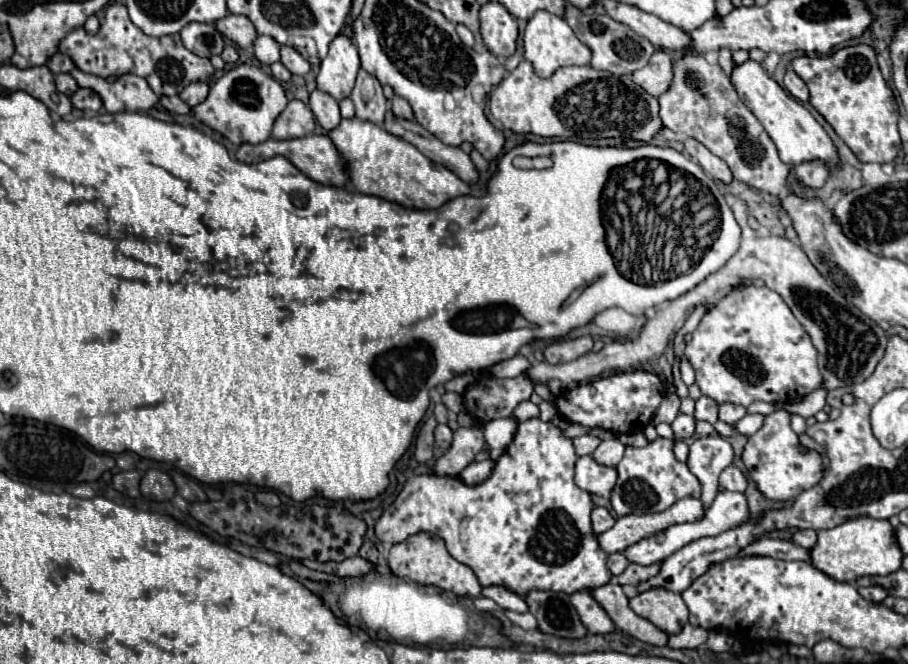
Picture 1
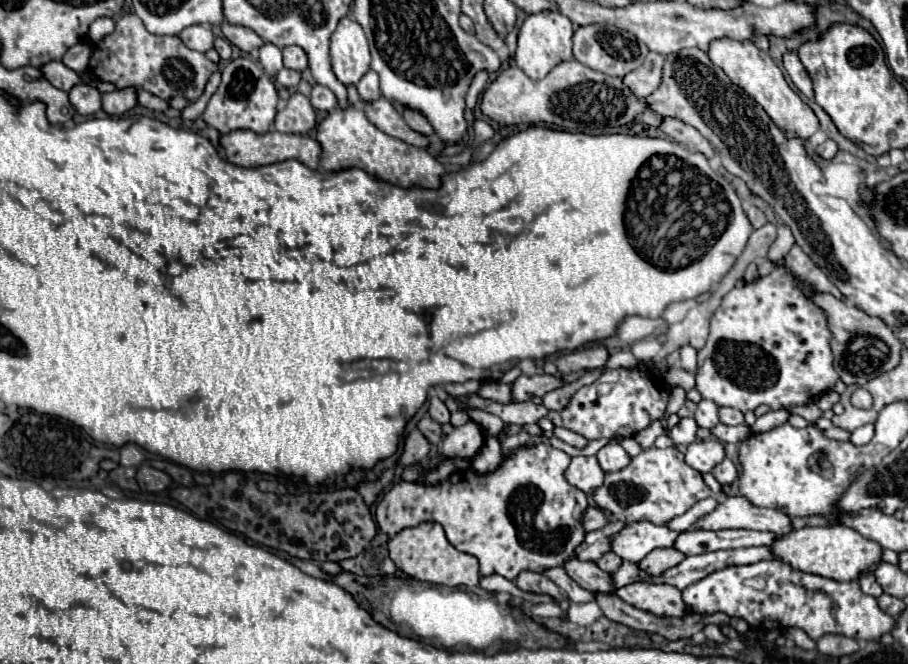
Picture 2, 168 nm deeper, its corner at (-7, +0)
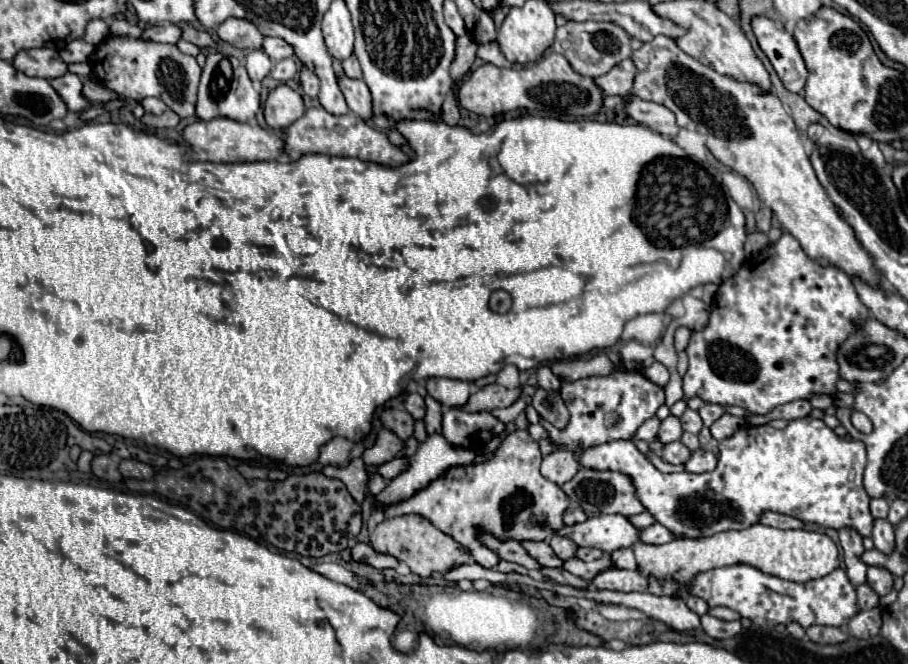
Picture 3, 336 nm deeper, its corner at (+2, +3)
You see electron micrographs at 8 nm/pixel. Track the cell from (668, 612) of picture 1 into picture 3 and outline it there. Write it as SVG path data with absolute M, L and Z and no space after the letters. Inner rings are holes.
M613 567L609 571L599 573L593 579L593 585L597 589L609 589L609 591L623 591L623 593L631 593L631 591L647 591L649 583L647 577L643 577L639 571L627 571L627 569L619 569Z

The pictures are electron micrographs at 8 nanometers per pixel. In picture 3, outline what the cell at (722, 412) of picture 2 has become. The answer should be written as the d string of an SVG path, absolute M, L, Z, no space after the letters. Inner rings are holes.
M707 403L707 405L703 405L703 407L699 409L699 415L701 415L701 419L703 419L703 423L705 423L707 427L711 427L723 413L725 413L723 407L721 407L721 405L713 405L713 403Z

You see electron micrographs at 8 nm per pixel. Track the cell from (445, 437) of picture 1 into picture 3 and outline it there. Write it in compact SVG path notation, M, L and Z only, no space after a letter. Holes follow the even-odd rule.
M385 409L385 411L381 413L381 421L383 421L385 427L389 427L391 431L395 431L401 439L409 439L409 437L413 437L415 419L413 419L407 411Z

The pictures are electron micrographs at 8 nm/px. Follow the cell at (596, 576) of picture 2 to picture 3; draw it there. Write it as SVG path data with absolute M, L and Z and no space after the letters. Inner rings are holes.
M529 541L529 545L523 545L525 549L527 549L527 553L533 557L533 559L537 559L543 567L563 567L563 561L553 553L553 549L551 549L551 545L547 543L547 541L543 541L543 543L533 543L533 541Z

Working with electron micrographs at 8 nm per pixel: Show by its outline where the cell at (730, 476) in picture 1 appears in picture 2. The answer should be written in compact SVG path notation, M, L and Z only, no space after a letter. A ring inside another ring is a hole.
M724 458L720 464L716 464L716 466L712 468L712 476L714 476L720 484L732 484L732 482L736 480L736 476L738 476L738 470L736 470L736 466L734 466L728 458Z

